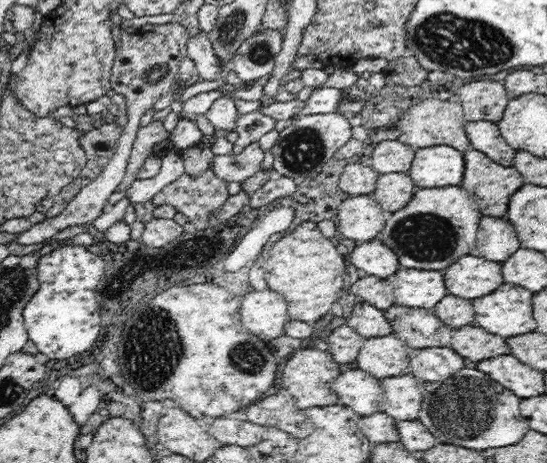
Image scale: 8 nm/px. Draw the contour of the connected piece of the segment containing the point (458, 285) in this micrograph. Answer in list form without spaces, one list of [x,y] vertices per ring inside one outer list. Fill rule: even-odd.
[[[472,254],[460,257],[443,274],[448,293],[466,300],[493,293],[505,283],[502,262],[489,261]]]

